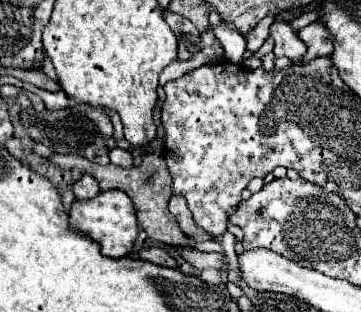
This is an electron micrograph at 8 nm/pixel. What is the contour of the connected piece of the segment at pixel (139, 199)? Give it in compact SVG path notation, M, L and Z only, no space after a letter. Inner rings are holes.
M161 151L147 153L147 157L143 159L143 165L129 167L129 169L123 169L123 167L117 167L117 165L95 165L95 163L83 159L83 157L77 157L77 155L53 155L51 161L55 165L59 165L61 169L67 169L67 171L79 169L81 173L93 175L99 181L99 185L101 185L103 191L105 189L121 189L121 191L125 191L131 197L133 205L135 205L139 225L145 229L145 233L153 241L163 243L163 245L171 245L171 247L189 247L189 249L195 249L195 245L179 229L175 217L167 209L167 203L169 203L169 197L171 197L171 177L169 177L169 169L165 165L165 157L163 157Z

